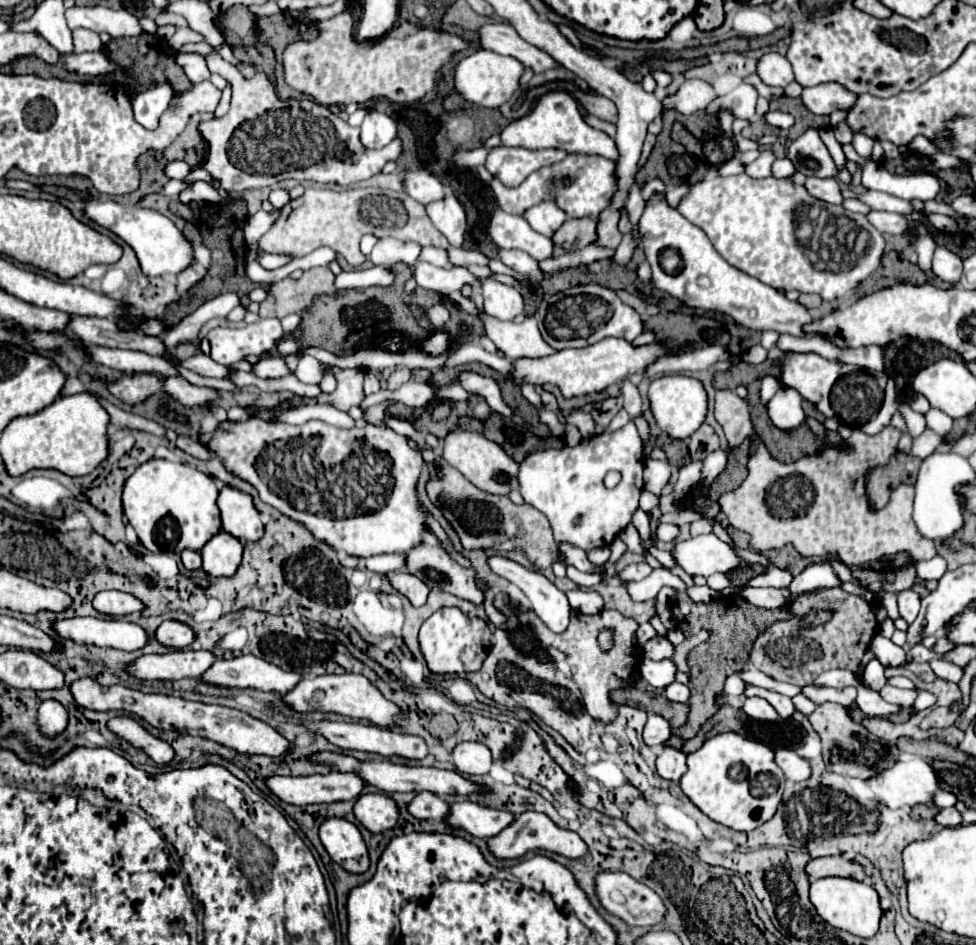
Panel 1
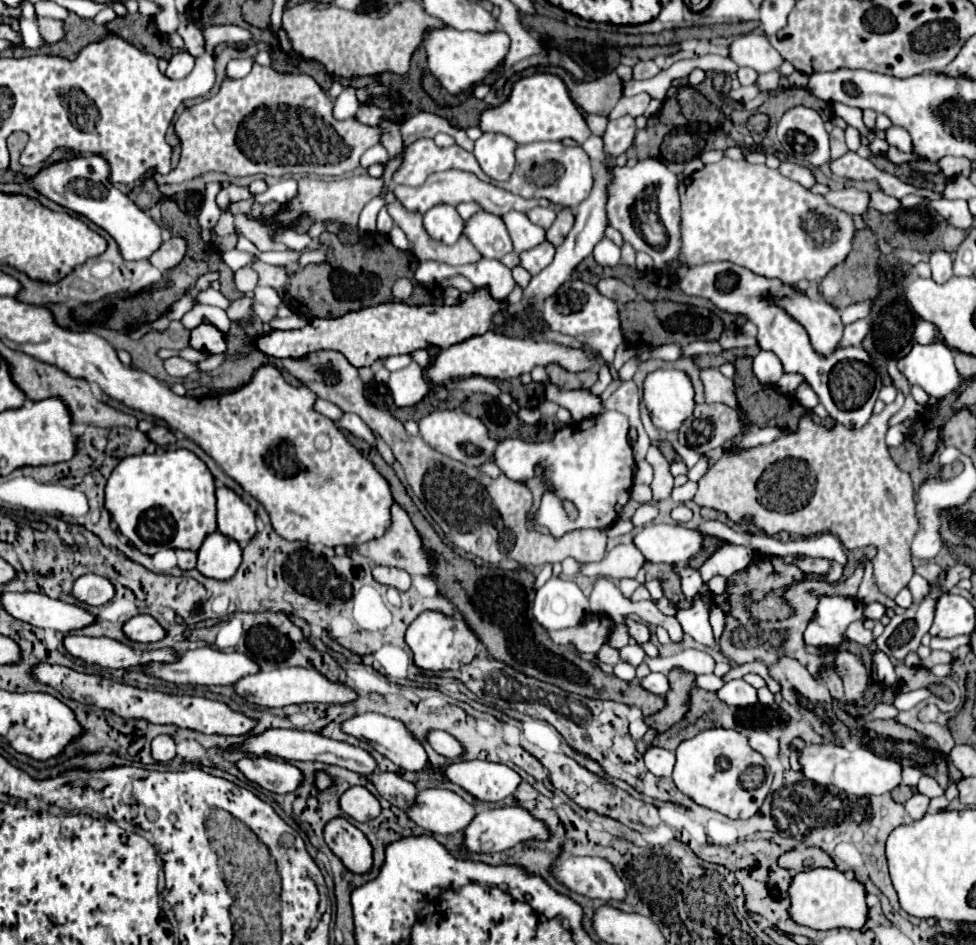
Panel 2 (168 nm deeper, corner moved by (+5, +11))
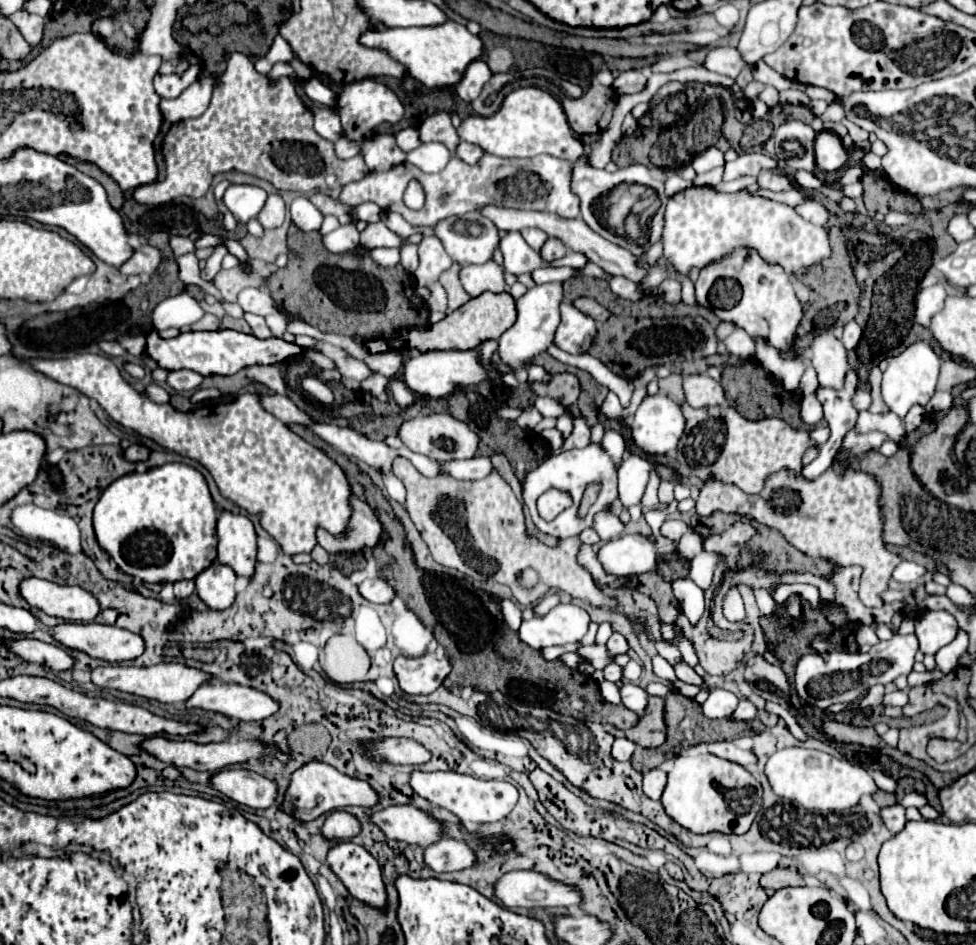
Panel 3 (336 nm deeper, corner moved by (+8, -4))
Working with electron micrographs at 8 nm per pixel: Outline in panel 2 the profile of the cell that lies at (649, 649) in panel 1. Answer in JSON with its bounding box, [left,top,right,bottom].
[624,617,650,643]

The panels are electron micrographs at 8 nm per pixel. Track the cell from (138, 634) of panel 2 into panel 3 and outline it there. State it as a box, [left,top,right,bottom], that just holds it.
[53,624,143,662]

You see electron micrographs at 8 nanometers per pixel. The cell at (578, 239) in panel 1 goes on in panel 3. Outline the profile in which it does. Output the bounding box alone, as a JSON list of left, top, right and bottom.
[541,238,567,262]

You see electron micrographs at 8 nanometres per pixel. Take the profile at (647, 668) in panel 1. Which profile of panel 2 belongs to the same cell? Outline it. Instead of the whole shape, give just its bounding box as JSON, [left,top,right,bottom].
[620,643,646,667]

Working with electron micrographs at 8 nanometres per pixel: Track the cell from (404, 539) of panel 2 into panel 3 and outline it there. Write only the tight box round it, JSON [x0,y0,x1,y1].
[317,498,383,556]

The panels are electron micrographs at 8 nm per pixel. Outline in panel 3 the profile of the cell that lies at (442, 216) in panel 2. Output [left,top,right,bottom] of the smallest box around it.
[415,236,453,286]

